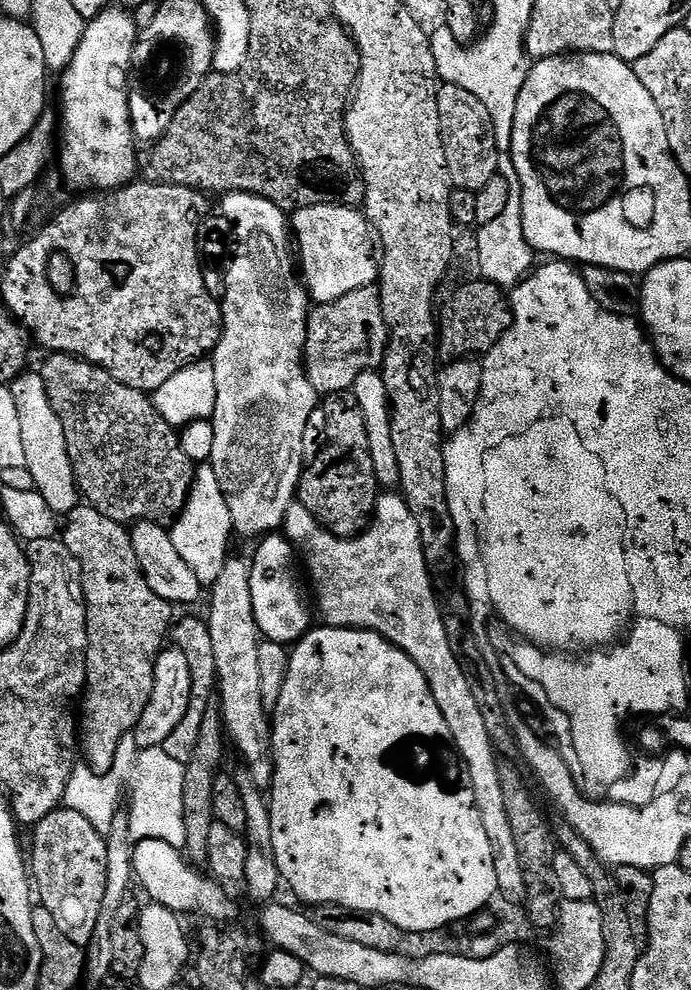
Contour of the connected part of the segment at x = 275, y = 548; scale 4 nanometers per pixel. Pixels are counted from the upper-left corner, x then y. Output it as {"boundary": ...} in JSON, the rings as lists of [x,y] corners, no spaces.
{"boundary":[[[269,534],[257,544],[260,545],[256,553],[250,556],[250,598],[254,598],[254,618],[260,627],[260,635],[264,640],[273,640],[285,646],[295,645],[314,624],[313,609],[312,612],[308,609],[300,580],[296,577],[298,553],[283,534]]]}

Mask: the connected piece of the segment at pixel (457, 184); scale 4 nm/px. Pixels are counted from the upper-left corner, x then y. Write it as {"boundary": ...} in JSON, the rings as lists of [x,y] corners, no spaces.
{"boundary":[[[441,83],[438,88],[438,118],[440,119],[440,137],[446,150],[446,162],[450,170],[452,187],[470,190],[474,193],[480,192],[482,186],[490,182],[490,178],[497,176],[499,168],[496,167],[502,160],[502,154],[497,150],[494,142],[494,126],[490,122],[490,114],[486,106],[482,106],[482,102],[478,102],[478,98],[470,94],[470,90],[462,90],[462,86]]]}

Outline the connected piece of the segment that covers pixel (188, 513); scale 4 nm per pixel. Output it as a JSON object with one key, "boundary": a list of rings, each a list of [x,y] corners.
{"boundary":[[[211,466],[197,467],[184,511],[171,525],[170,531],[178,554],[182,554],[182,562],[186,562],[186,566],[198,574],[201,586],[211,586],[218,574],[222,574],[222,566],[230,555],[228,539],[234,536],[230,510],[226,506],[222,486],[218,486],[218,474],[214,474]]]}

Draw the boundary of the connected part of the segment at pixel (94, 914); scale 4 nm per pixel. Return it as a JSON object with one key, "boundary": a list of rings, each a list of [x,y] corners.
{"boundary":[[[66,807],[56,808],[42,822],[34,826],[36,832],[32,836],[32,856],[30,852],[30,876],[38,893],[39,903],[50,915],[58,930],[70,938],[79,948],[87,949],[94,938],[94,930],[98,926],[98,918],[102,914],[102,902],[106,898],[106,862],[108,861],[108,842],[106,836],[90,824],[88,818]]]}

